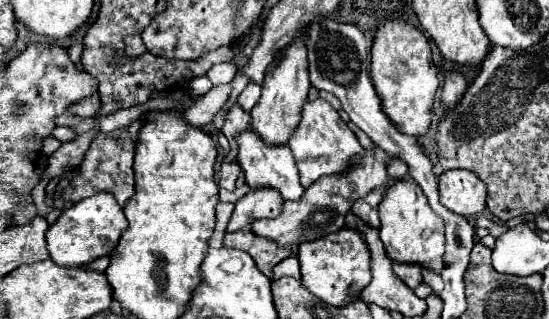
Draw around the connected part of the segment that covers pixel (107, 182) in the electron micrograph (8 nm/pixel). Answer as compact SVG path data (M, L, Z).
M128 127L116 129L112 133L98 133L98 137L92 137L92 143L82 159L82 163L76 167L78 173L72 177L70 185L66 191L62 191L64 201L78 203L80 199L86 199L96 193L112 193L114 199L118 201L120 207L134 195L134 171L132 171L132 161L134 161L134 141L128 137Z

